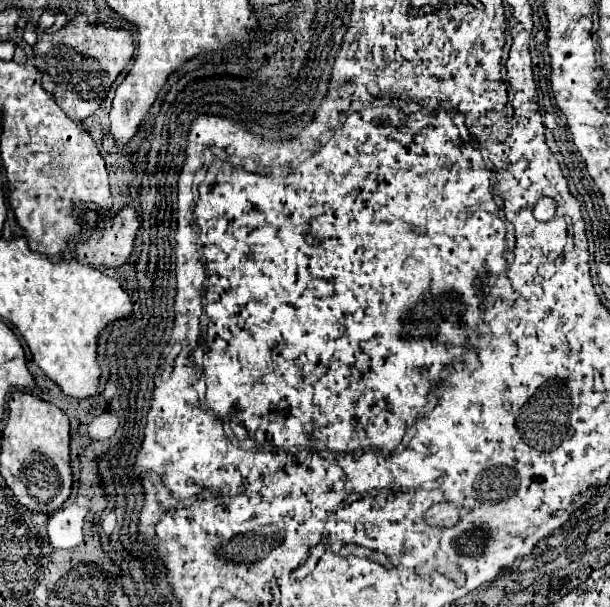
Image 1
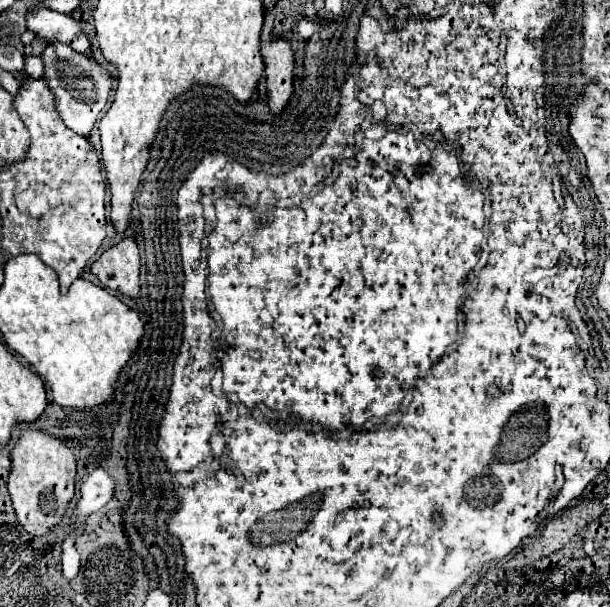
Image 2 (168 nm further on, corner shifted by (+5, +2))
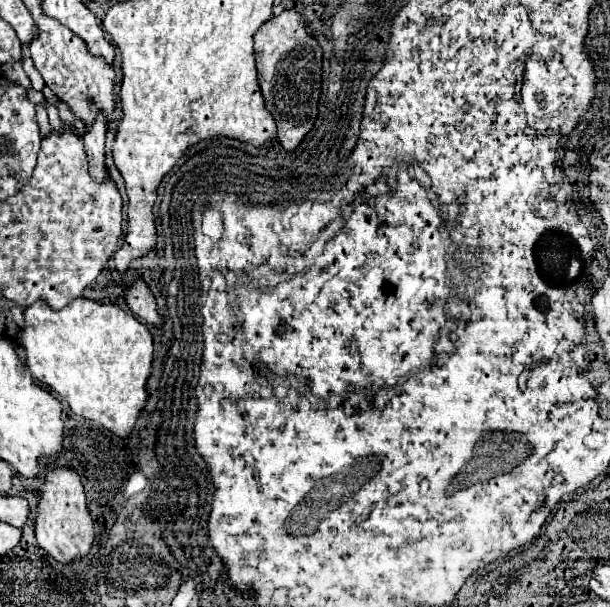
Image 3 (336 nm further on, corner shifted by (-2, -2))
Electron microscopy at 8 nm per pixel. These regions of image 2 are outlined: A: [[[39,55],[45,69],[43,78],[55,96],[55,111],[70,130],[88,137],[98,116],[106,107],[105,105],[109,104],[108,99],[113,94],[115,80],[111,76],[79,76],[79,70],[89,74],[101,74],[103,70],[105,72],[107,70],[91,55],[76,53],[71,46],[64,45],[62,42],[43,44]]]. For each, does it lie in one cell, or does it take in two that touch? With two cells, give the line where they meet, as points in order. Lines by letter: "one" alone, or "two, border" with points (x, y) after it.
A: one

